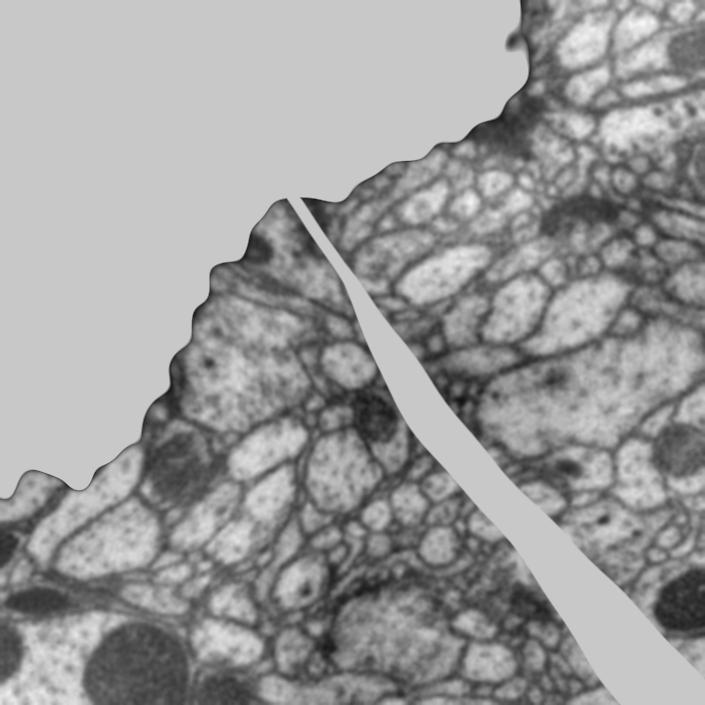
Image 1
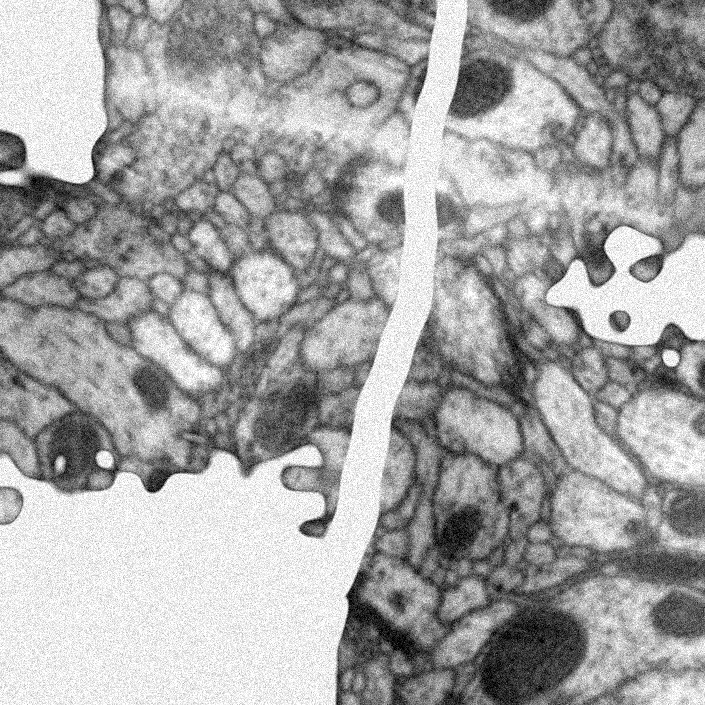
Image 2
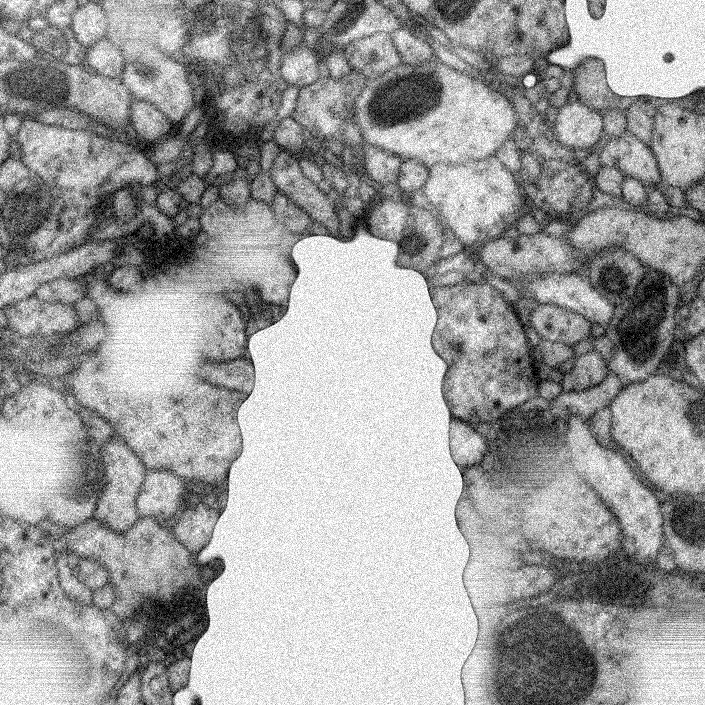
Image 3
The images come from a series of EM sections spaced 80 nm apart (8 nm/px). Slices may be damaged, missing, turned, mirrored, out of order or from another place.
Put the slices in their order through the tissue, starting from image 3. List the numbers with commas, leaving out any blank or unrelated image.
3, 1, 2

